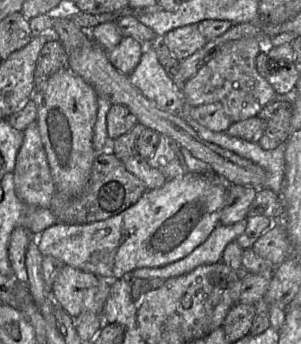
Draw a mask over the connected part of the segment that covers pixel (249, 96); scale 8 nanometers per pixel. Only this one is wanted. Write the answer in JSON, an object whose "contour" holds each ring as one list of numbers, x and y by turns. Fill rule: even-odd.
{"contour":[[242,38,225,43,197,73,184,84,185,102,189,106,220,103,232,122,239,122,258,113,278,94,256,68,256,57,264,50,262,38]]}

